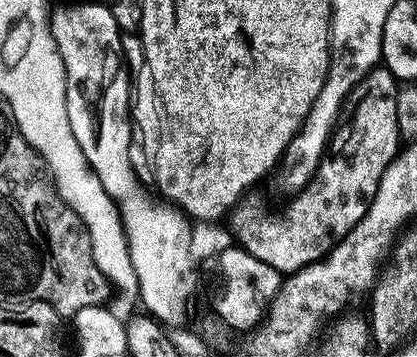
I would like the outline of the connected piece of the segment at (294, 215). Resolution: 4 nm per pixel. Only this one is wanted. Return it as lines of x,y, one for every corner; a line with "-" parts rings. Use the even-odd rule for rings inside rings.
385,68
369,70
360,80
360,84
356,84
356,88
352,88
352,92
346,97
344,107
346,134
338,132
332,138
333,149
335,146
336,149
342,150
342,154
333,154
333,152
323,154
314,179
289,199
290,203
287,204
283,214
269,214
262,202
239,201
228,214
230,230
234,233
233,241
238,246
246,242
242,247
243,250
256,256
256,260
264,260
264,264
276,268
283,276
289,276
313,262
321,262
344,236
348,236
348,232
352,232
352,228
356,228
356,224
368,212
385,169
392,164
392,160
399,152
400,135
396,124
396,100
399,89
399,79
394,77
392,71

